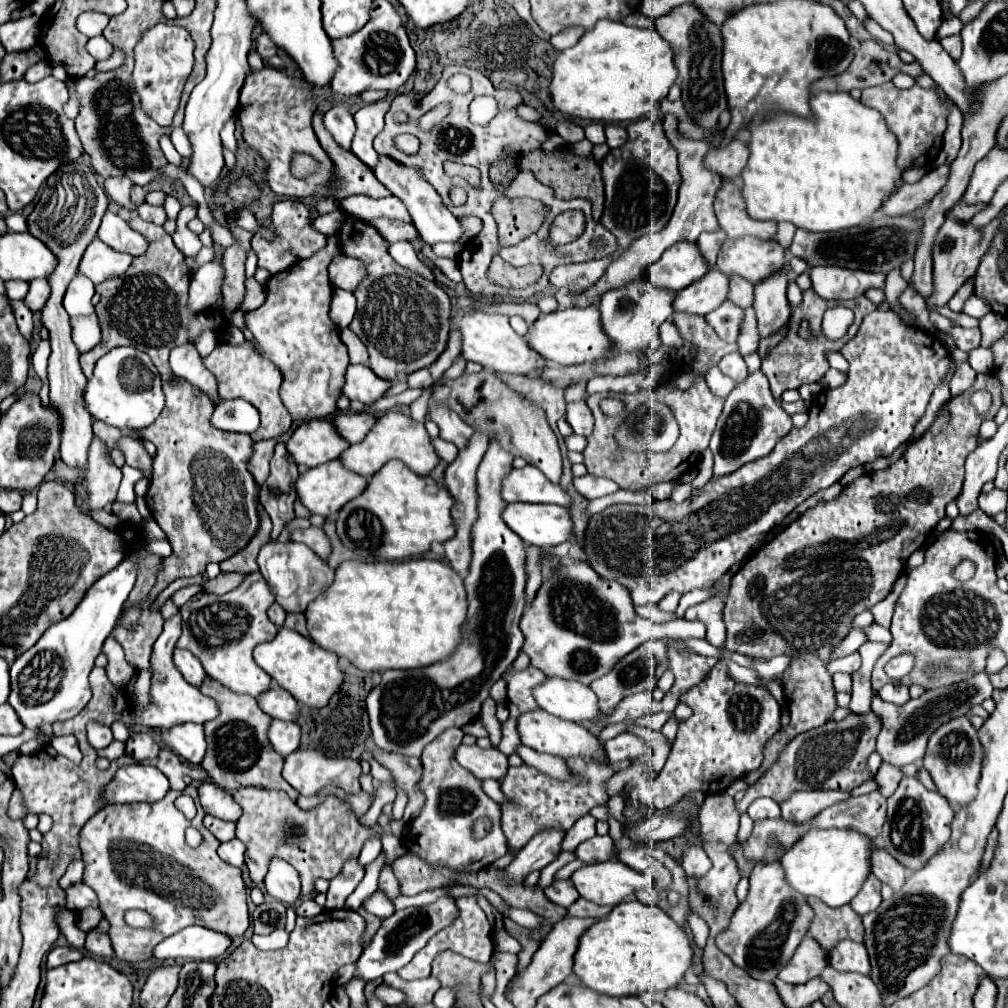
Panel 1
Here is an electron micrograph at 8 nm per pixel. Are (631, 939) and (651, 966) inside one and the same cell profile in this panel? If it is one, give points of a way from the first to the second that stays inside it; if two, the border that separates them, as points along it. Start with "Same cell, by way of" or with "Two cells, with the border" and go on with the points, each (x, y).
Same cell, by way of (654, 951)

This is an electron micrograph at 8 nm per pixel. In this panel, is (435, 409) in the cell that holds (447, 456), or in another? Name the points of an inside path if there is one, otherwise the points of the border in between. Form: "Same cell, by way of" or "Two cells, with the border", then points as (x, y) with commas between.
Two cells, with the border (439, 437), (442, 438), (442, 440), (445, 440), (446, 442), (454, 443), (458, 450)

